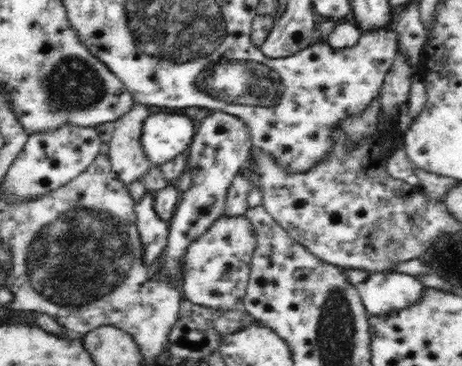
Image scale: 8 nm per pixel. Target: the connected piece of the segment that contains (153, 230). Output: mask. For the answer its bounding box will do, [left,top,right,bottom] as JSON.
[134,192,169,267]

